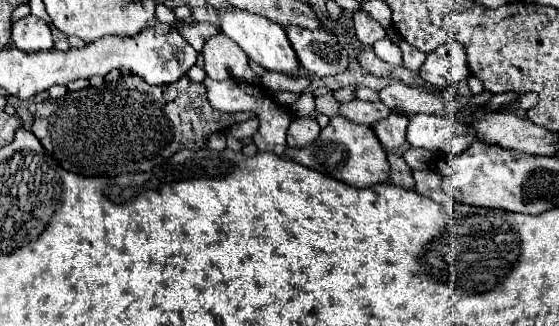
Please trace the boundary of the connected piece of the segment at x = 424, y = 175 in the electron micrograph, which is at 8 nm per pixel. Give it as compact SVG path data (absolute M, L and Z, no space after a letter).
M411 170L413 174L413 180L415 180L415 192L421 194L421 196L427 196L439 204L445 204L445 206L451 206L453 200L443 194L443 190L439 190L439 178L435 172L429 172L429 170Z

